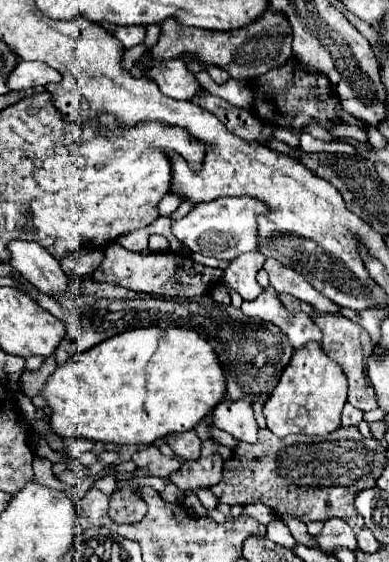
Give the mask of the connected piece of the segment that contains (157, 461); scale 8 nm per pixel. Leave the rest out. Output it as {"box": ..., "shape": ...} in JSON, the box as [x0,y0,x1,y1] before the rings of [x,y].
{"box":[133,447,181,477],"shape":[[[147,447],[143,451],[137,451],[133,455],[133,463],[137,465],[135,477],[147,477],[147,475],[155,475],[155,477],[167,477],[171,471],[177,471],[181,467],[181,463],[173,457],[165,457],[159,453],[157,447]]]}

